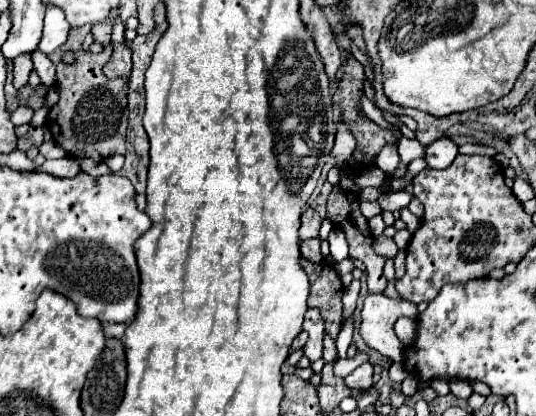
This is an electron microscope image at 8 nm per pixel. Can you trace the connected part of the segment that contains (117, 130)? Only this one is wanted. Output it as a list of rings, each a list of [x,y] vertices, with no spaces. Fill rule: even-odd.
[[[74,27],[70,31],[68,41],[50,53],[48,57],[56,65],[56,77],[58,77],[58,89],[60,89],[60,101],[50,109],[46,125],[52,131],[56,143],[68,153],[68,157],[88,157],[96,163],[102,163],[114,153],[126,153],[124,141],[126,141],[126,125],[128,125],[128,85],[122,79],[108,79],[102,73],[102,67],[108,63],[112,55],[112,47],[106,47],[102,53],[82,53],[84,37],[88,35],[90,27]],[[64,53],[72,53],[76,59],[74,63],[66,65],[62,63]]]

